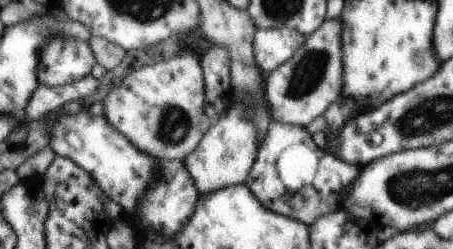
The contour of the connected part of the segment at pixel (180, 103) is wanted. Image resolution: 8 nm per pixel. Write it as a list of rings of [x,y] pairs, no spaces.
[[[177,54],[169,60],[130,71],[101,101],[102,116],[137,150],[155,159],[183,161],[211,126],[203,114],[203,100],[203,78],[197,58]]]

